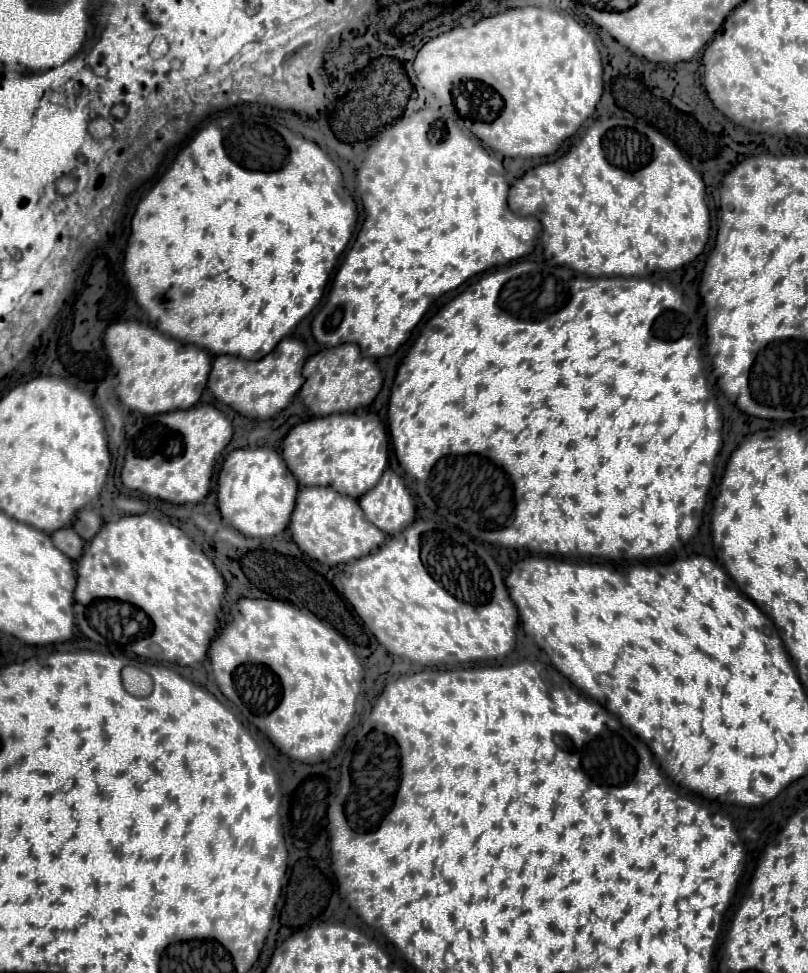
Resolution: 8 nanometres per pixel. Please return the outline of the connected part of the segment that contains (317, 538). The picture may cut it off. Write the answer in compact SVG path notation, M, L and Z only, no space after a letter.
M308 486L300 490L296 510L292 512L290 532L302 552L328 566L348 564L352 560L364 558L372 550L380 548L388 538L380 528L366 520L356 498L322 486Z

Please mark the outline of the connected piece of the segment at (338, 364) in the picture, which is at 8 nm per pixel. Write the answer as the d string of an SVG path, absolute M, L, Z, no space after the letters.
M342 344L338 348L326 348L312 356L302 370L306 378L298 396L314 416L354 412L360 406L368 406L382 388L382 372L372 358L364 358L356 344Z

